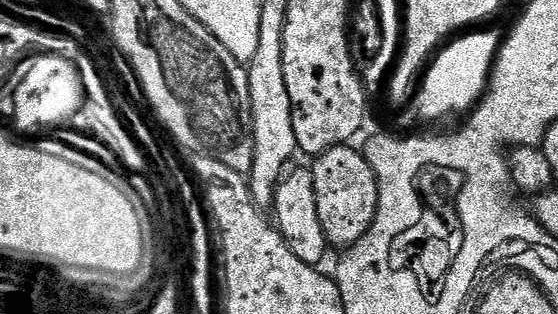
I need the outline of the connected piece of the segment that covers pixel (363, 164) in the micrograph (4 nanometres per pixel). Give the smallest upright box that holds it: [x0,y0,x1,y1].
[310,144,378,251]

